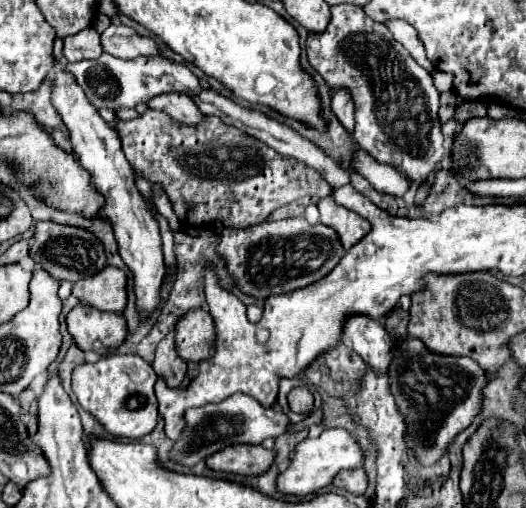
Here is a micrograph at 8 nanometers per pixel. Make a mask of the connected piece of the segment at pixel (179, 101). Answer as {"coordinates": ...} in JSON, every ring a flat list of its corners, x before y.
{"coordinates":[[162,93,152,97,146,105,150,109,166,111,170,117,180,119,180,123,198,123,202,119,196,103,186,93]]}

